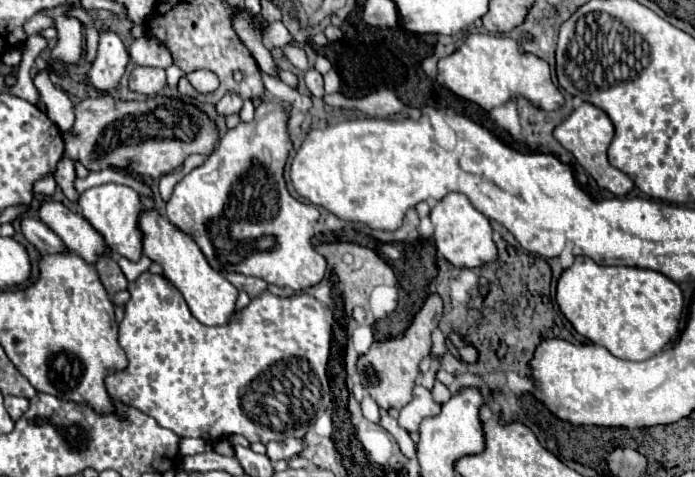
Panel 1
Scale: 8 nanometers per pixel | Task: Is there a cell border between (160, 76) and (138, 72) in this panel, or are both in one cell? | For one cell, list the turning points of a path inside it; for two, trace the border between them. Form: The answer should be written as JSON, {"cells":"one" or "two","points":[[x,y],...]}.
{"cells":"one","points":[[155,76]]}

